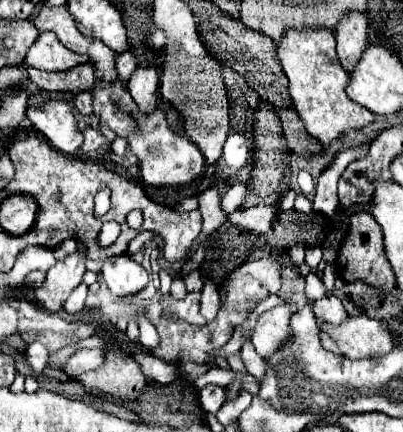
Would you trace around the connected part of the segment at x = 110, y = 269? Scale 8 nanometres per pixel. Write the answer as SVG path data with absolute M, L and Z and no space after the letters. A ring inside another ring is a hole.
M129 254L109 256L103 262L101 274L113 296L135 294L143 290L149 282L147 270L141 264L137 264Z

